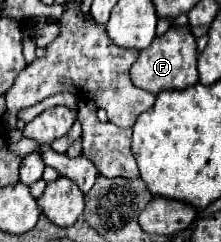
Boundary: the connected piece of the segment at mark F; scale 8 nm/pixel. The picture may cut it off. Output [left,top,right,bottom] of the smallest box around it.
[130,28,198,94]

